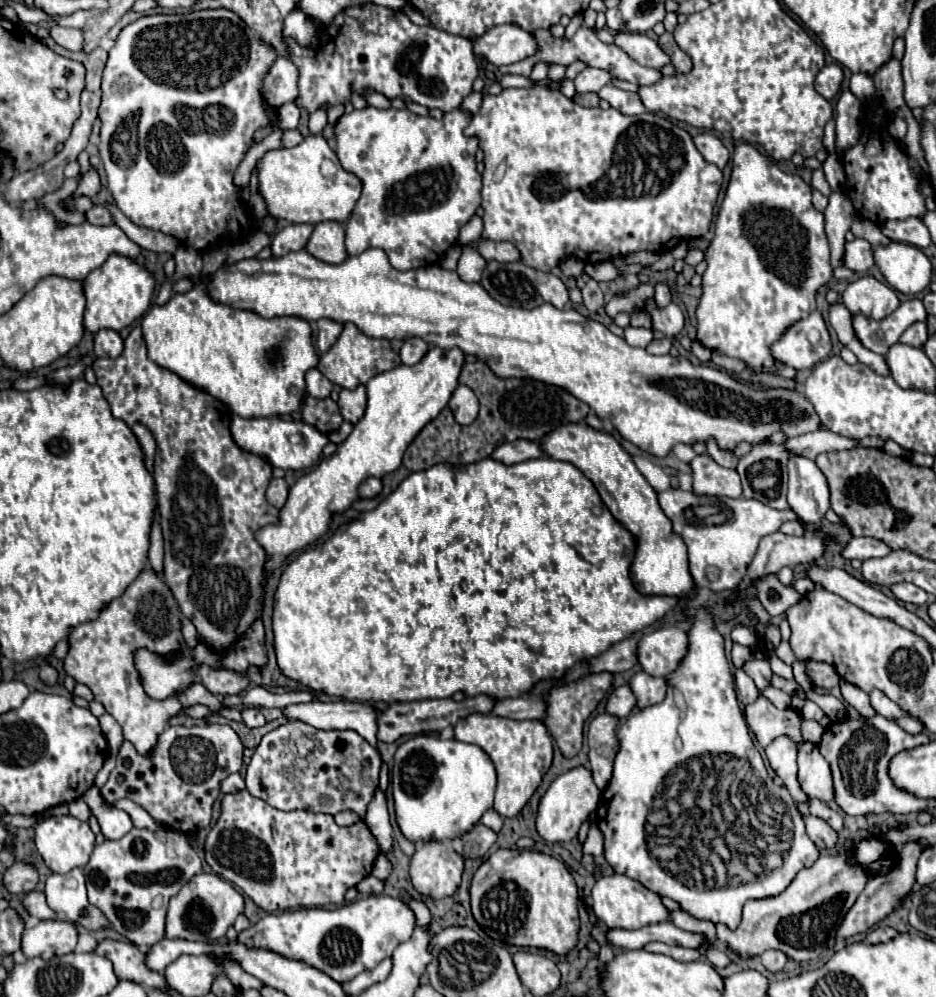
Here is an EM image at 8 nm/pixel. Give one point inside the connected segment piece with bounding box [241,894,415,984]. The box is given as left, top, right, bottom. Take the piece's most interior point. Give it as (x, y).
(344, 942)

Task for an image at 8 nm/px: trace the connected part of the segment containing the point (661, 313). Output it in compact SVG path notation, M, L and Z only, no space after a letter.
M649 298L649 302L645 302L643 310L649 314L653 330L657 330L657 332L661 332L665 336L675 336L675 334L679 334L683 330L685 318L683 318L683 312L681 312L681 308L677 304L671 302L665 308L659 308L655 304L655 300Z

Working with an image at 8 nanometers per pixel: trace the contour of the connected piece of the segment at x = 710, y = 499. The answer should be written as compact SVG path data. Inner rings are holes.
M669 488L665 492L657 492L659 504L665 516L673 524L673 534L679 534L689 550L689 572L695 584L695 590L709 588L711 592L733 590L741 582L747 572L753 554L757 552L757 544L763 536L773 534L787 520L799 520L793 510L773 510L759 500L747 498L719 498L719 496L699 496L693 490ZM717 566L721 568L721 576L717 582L709 582L705 578L705 568Z

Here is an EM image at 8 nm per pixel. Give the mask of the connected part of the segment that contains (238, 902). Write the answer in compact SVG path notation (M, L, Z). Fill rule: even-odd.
M197 874L193 876L177 896L171 898L167 910L167 938L181 938L193 942L217 942L225 938L229 926L243 912L243 896L233 888L231 882L219 878L217 874Z

